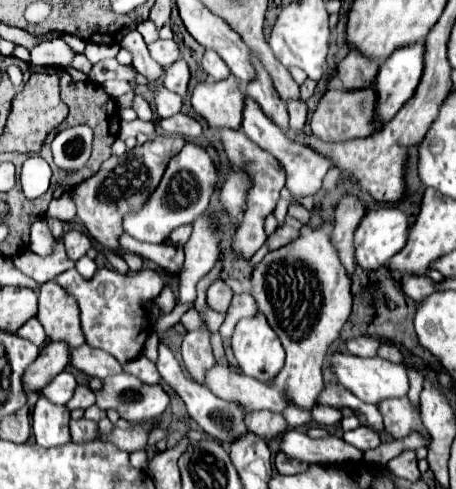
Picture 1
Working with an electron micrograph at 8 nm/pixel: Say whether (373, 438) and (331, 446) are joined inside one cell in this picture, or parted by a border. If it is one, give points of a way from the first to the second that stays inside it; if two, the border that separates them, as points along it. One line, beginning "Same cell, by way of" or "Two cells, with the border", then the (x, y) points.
Two cells, with the border (341, 435), (347, 444), (358, 448), (364, 453)

